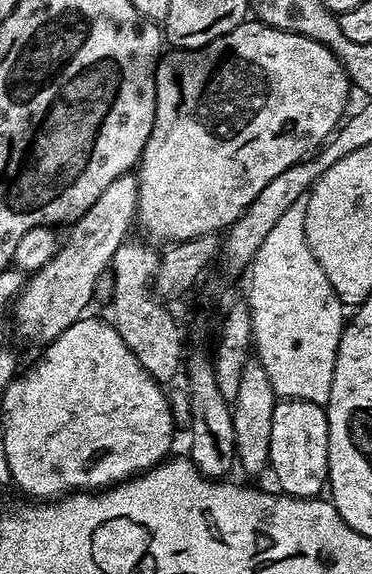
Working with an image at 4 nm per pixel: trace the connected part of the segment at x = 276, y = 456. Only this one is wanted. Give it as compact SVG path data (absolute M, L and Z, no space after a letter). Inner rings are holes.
M280 398L273 409L273 429L269 433L269 471L279 482L278 490L294 499L313 499L319 491L328 486L327 466L329 465L329 425L327 413L322 406L310 403L308 399Z

